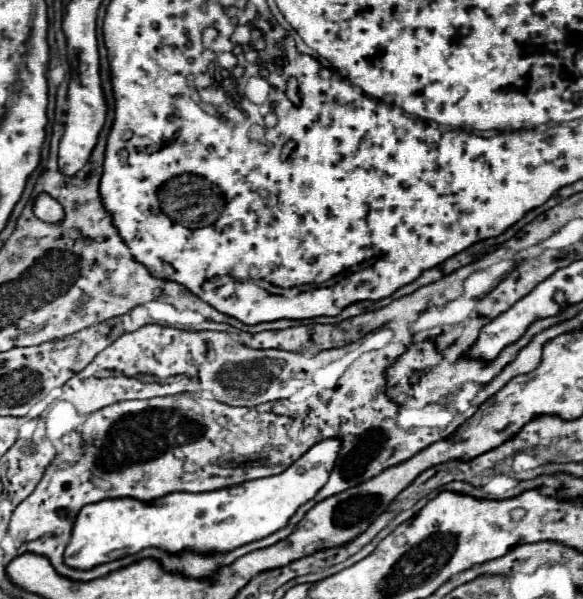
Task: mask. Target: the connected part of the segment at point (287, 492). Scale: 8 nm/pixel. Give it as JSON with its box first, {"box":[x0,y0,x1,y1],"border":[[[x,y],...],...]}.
{"box":[64,438,340,570],"border":[[[326,438],[314,444],[282,474],[250,480],[240,486],[214,492],[172,492],[168,494],[168,504],[142,502],[136,498],[108,498],[88,504],[84,510],[80,510],[74,522],[72,540],[64,554],[66,562],[72,568],[88,570],[96,564],[110,562],[112,550],[120,548],[128,550],[130,554],[150,546],[164,548],[172,554],[182,550],[208,554],[228,552],[242,544],[260,540],[284,528],[298,506],[314,498],[314,494],[326,484],[328,474],[332,472],[338,458],[340,446],[340,438]]]}

